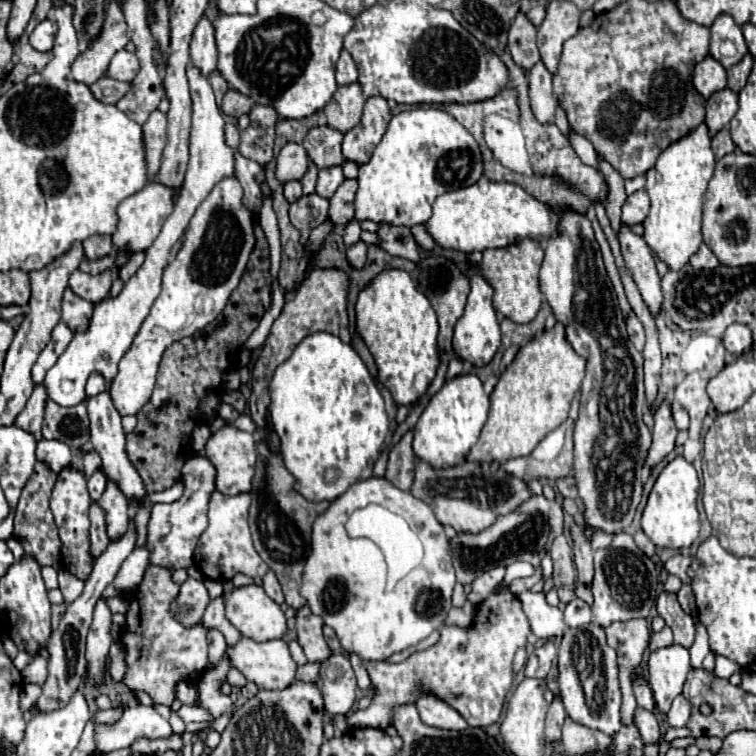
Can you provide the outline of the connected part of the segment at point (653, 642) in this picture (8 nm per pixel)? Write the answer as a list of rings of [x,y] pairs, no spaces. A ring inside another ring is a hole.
[[[664,627],[660,633],[654,633],[650,639],[650,651],[656,651],[658,647],[668,647],[672,643],[672,631],[670,627]]]

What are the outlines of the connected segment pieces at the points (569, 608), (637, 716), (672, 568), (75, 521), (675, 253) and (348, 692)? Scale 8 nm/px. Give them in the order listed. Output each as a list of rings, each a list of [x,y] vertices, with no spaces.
[[[574,599],[564,609],[564,621],[568,627],[580,627],[592,621],[592,609],[582,599]]]
[[[638,707],[636,713],[634,713],[634,721],[636,721],[636,727],[644,739],[644,743],[660,743],[660,737],[662,737],[662,731],[660,731],[660,725],[654,717],[654,713]]]
[[[676,555],[664,563],[664,569],[668,571],[668,575],[678,575],[680,579],[686,579],[686,571],[692,565],[692,561],[692,555]]]
[[[68,465],[58,473],[52,497],[50,497],[50,509],[54,513],[56,519],[56,527],[60,533],[60,541],[62,541],[62,567],[68,569],[70,573],[74,573],[78,579],[86,581],[94,559],[90,559],[90,539],[88,539],[88,529],[90,529],[90,519],[88,519],[88,507],[90,507],[90,495],[86,489],[86,479],[82,475],[82,471],[78,471],[76,467]]]
[[[700,123],[686,137],[670,143],[660,153],[656,165],[646,173],[646,191],[652,199],[652,207],[644,221],[644,239],[668,267],[674,267],[674,271],[680,271],[702,243],[702,205],[714,165],[716,159],[710,147],[710,133],[706,123]]]
[[[334,653],[320,667],[324,707],[330,715],[348,713],[356,701],[356,677],[346,655]]]

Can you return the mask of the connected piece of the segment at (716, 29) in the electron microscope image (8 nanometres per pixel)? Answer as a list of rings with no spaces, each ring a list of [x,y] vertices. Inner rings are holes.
[[[718,15],[716,21],[714,21],[712,27],[710,27],[710,33],[712,33],[710,55],[712,55],[716,61],[720,61],[724,69],[730,69],[732,65],[736,65],[736,63],[748,53],[748,47],[746,47],[742,29],[740,29],[740,25],[738,25],[730,15]],[[724,39],[728,39],[728,41],[732,41],[732,43],[736,45],[738,53],[736,53],[734,57],[724,57],[724,55],[720,55],[718,47],[720,47],[720,43],[722,43]]]

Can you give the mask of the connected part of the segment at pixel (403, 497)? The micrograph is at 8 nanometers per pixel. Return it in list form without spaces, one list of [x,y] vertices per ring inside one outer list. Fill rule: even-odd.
[[[370,477],[350,485],[348,491],[336,497],[330,507],[316,517],[312,553],[304,567],[300,591],[308,599],[312,613],[322,615],[324,623],[336,631],[344,651],[356,653],[364,661],[384,661],[398,651],[418,645],[444,623],[452,607],[454,585],[456,577],[448,551],[448,537],[434,511],[412,493],[394,487],[386,477]],[[368,503],[380,503],[392,513],[402,515],[424,545],[424,561],[400,579],[392,593],[384,591],[386,571],[374,567],[376,543],[364,537],[352,539],[344,529],[350,513]]]

